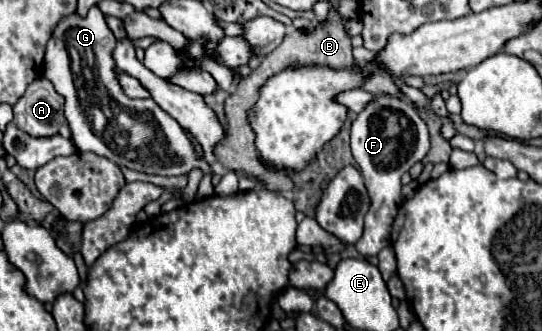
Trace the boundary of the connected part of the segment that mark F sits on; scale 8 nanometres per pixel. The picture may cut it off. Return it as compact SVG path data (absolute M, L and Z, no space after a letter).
M377 93L351 125L351 151L371 193L371 209L365 217L363 237L355 243L363 257L377 255L389 245L391 225L401 205L401 177L429 151L429 127L407 99Z

